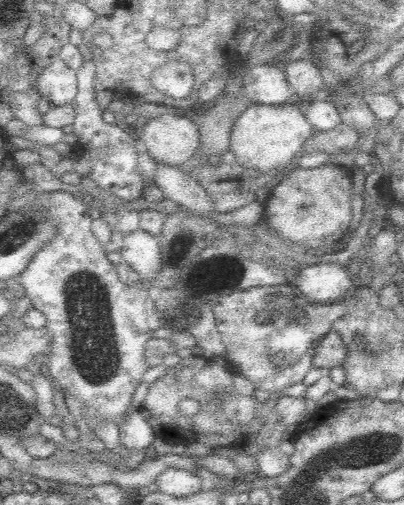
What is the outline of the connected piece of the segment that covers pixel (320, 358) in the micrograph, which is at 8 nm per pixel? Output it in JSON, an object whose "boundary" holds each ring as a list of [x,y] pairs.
{"boundary":[[[330,329],[330,333],[326,333],[318,345],[314,347],[314,357],[312,357],[312,367],[320,369],[320,371],[332,371],[334,367],[342,367],[342,363],[346,361],[346,347],[342,341],[342,335],[338,335],[338,331]]]}

